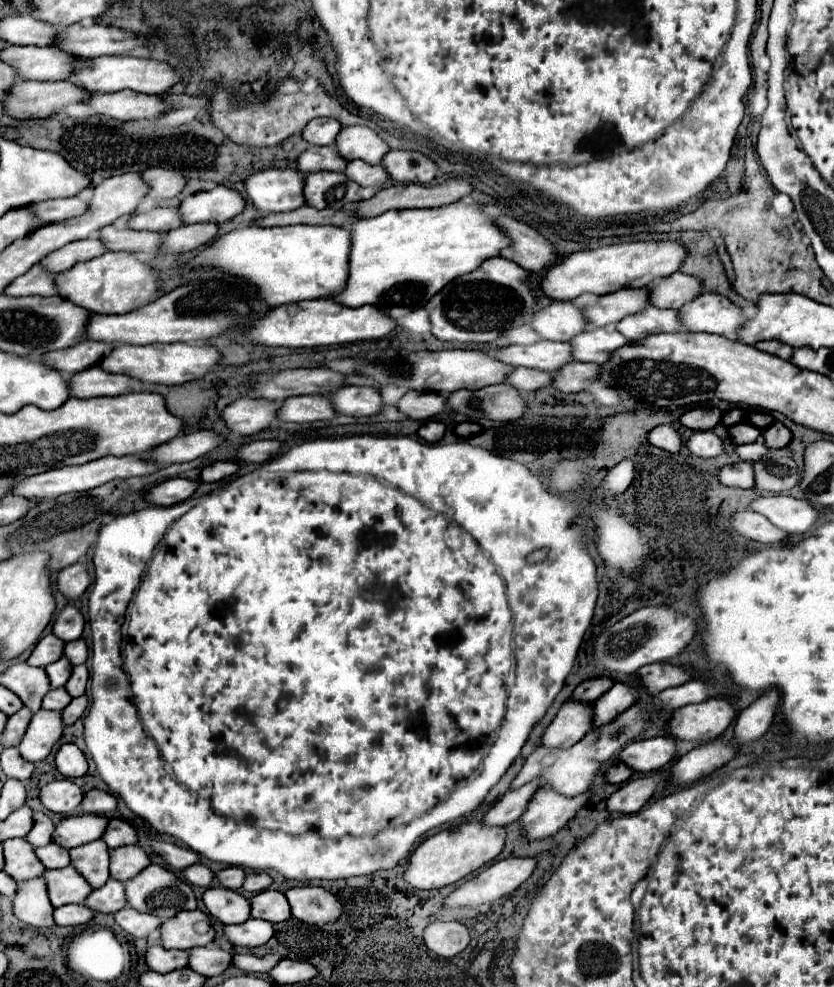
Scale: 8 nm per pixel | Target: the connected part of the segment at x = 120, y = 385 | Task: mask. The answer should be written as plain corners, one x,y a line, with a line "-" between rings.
100,365
84,369
70,377
70,397
88,399
88,397
102,397
102,395
122,395
130,391
130,377
128,375
114,375

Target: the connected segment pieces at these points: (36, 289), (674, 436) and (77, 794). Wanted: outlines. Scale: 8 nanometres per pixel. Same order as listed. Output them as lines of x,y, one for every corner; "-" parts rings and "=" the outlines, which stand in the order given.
40,263
36,267
32,267
26,275
20,275
18,279
14,279
6,287
4,293
12,295
12,297
24,297
24,295
58,295
54,275
50,275
48,271
44,271
44,267
=
658,425
648,433
648,441
668,453
680,453
682,437
672,425
=
70,779
52,781
42,787
40,801
46,809
78,809
82,803
82,789

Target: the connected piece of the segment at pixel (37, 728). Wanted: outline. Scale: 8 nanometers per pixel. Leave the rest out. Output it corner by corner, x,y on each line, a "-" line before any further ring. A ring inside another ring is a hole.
40,709
36,715
32,715
26,735
18,747
22,757
32,763
46,759
56,741
62,737
62,731
64,731
64,721
60,711

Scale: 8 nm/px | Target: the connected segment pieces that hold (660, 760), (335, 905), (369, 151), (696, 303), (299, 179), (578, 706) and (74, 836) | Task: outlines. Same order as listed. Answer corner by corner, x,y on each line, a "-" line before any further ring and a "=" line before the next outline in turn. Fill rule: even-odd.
654,737
644,741
634,741
620,751
620,761
630,765
634,771
650,773
666,767
676,753
676,739
=
294,887
286,891
286,899
290,901
292,915
302,923
330,923
332,919
340,919
340,899
322,887
=
364,125
344,127
336,139
336,147
346,161
362,159
370,165
378,165
390,149
388,143
374,129
=
702,293
680,309
684,331
714,333
736,339
740,327
748,321
738,305
718,293
=
266,169
246,179
246,191
262,213
284,213
304,205
304,175
296,169
=
568,699
542,735
542,745
568,749
592,729
592,705
=
72,815
58,821
54,831
54,843
60,847
72,849
76,845
84,845
94,841
94,837
102,839
108,825
108,817
102,815

